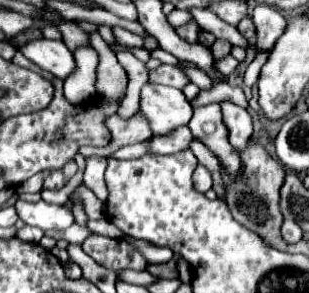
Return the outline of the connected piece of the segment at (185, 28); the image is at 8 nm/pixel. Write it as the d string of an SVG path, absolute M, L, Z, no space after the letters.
M190 20L190 22L182 24L182 26L178 26L178 28L176 28L176 34L178 34L182 40L186 40L186 42L194 44L194 42L198 42L200 26L198 26L194 20Z

